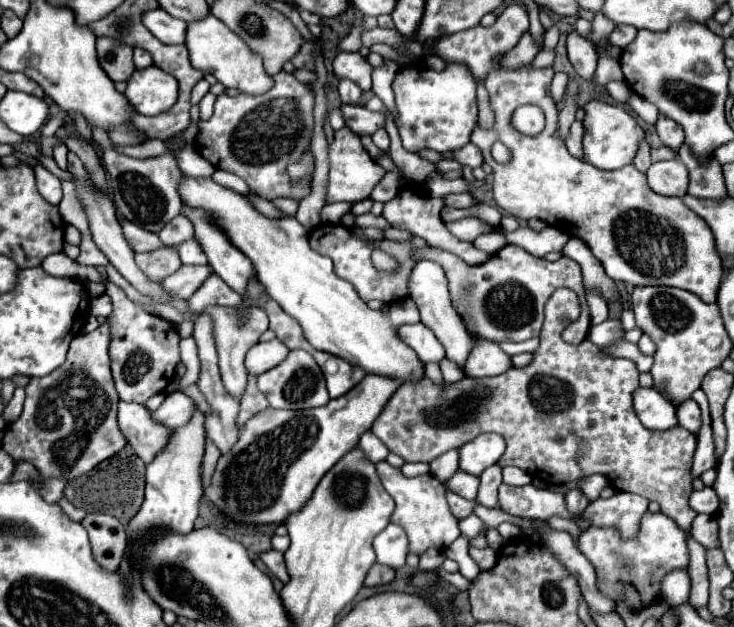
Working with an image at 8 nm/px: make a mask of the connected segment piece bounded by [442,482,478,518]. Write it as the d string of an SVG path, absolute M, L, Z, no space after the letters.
M442 482L442 484L444 484L444 488L446 488L446 500L448 500L448 504L450 504L452 514L454 514L456 518L466 518L466 516L470 516L470 514L474 512L474 508L478 506L478 502L476 502L476 500L474 500L474 502L462 500L460 496L456 496L456 494L452 494L452 492L448 490L446 482Z

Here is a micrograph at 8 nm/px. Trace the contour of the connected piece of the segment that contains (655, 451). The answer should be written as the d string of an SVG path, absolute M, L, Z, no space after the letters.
M566 288L556 290L556 292L552 294L552 300L548 300L548 304L546 304L546 322L544 322L544 328L542 328L542 334L540 334L540 348L534 352L534 360L528 364L528 368L510 368L508 372L504 372L504 374L500 374L500 376L494 376L494 378L470 378L470 376L466 376L466 378L462 378L460 382L442 384L442 386L432 384L428 378L424 378L424 380L418 382L418 384L410 384L410 382L408 382L408 384L402 384L402 386L392 394L392 398L386 402L384 410L380 412L380 416L376 418L376 422L374 422L374 426L372 426L372 432L388 446L390 452L402 456L406 462L432 462L432 460L438 458L440 454L444 454L444 452L448 452L448 450L452 450L452 448L464 446L466 442L474 440L474 438L476 438L478 434L482 434L482 432L496 432L496 434L502 434L504 440L506 440L506 444L508 444L504 456L500 458L500 466L518 466L518 468L526 470L528 474L532 474L532 476L536 476L536 478L540 478L540 480L546 480L546 484L566 484L566 482L578 480L578 478L582 478L582 476L590 476L590 474L600 472L600 474L604 474L604 476L610 480L610 484L612 484L616 490L640 494L640 496L644 496L644 498L648 498L648 500L658 502L658 504L660 504L660 510L662 510L666 516L670 516L670 518L688 534L688 550L690 550L688 572L690 572L690 578L692 578L692 590L690 590L690 600L688 600L688 602L690 602L694 608L704 606L704 604L708 602L706 548L704 548L702 544L698 544L698 542L692 538L692 532L690 532L690 530L692 530L692 522L694 522L694 518L696 518L698 514L696 514L696 512L690 508L690 504L688 504L690 494L692 494L692 476L688 474L688 466L692 464L692 454L694 454L694 448L696 448L696 438L694 438L694 434L690 434L690 432L688 432L686 428L682 428L682 426L674 426L674 428L662 430L662 432L650 430L650 428L644 428L644 426L642 426L642 422L638 420L638 416L636 416L636 412L634 412L634 408L632 408L632 392L638 388L638 374L640 374L638 368L636 368L636 364L634 364L632 360L626 360L626 358L606 358L606 356L602 356L600 350L598 350L598 346L592 344L590 340L584 340L584 342L580 342L578 346L574 346L574 344L568 344L568 342L564 342L564 340L560 338L560 332L562 332L568 324L572 324L578 316L580 316L580 304L578 304L576 294L574 294L572 290L566 290Z

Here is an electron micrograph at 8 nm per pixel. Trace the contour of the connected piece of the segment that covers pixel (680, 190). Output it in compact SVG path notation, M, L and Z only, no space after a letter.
M680 160L654 162L648 172L648 186L660 196L684 196L688 188L688 170Z

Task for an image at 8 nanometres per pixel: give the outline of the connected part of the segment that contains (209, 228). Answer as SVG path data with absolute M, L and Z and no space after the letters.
M182 206L182 214L194 224L196 238L200 240L208 256L208 264L214 268L214 272L244 300L250 298L248 284L252 278L256 278L256 268L252 266L252 262L244 254L240 254L240 250L236 250L228 242L228 238L224 238L224 234L216 230L216 226L212 226L202 210L188 210L186 206Z

